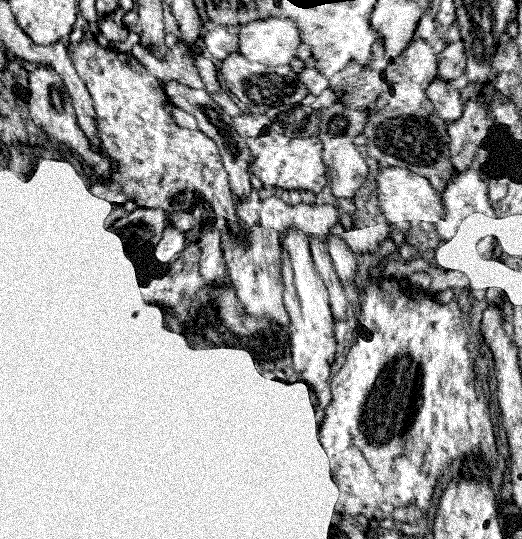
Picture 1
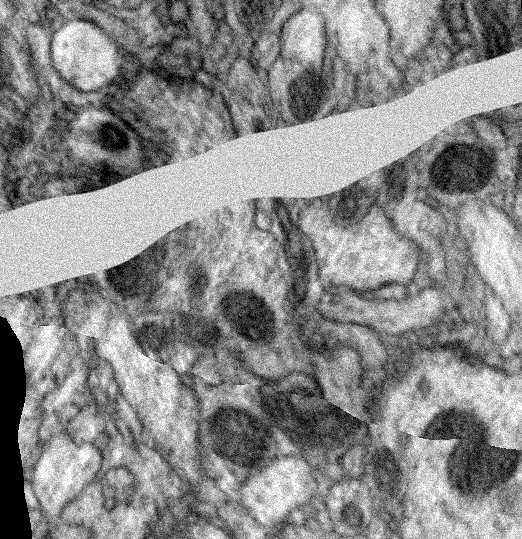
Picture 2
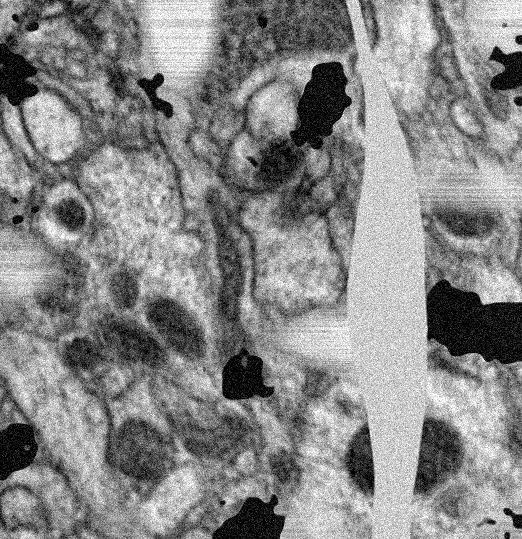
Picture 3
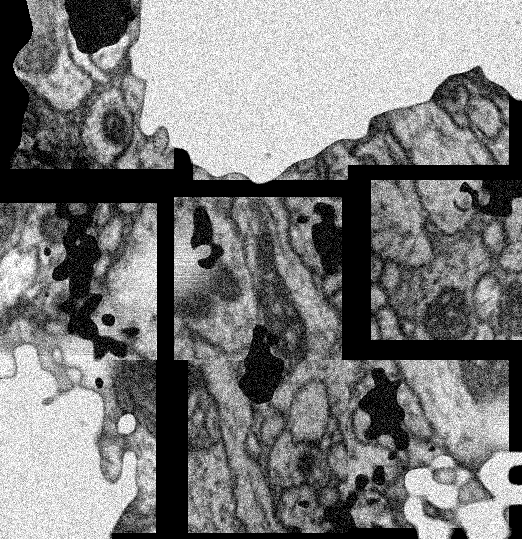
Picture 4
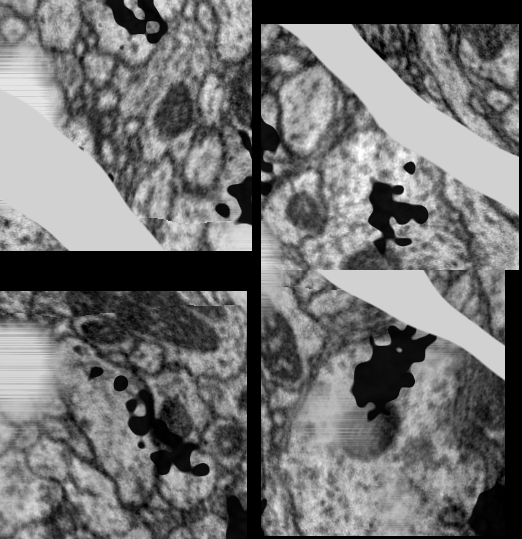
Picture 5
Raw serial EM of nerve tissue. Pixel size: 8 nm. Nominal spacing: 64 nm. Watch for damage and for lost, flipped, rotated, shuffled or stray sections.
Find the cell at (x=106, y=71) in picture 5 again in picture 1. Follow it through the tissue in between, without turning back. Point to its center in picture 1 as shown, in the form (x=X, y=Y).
(x=316, y=83)

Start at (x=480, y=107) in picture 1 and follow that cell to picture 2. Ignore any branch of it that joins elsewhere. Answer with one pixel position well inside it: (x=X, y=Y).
(x=507, y=159)

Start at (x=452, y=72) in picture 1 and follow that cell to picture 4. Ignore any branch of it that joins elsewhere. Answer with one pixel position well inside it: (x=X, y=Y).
(x=494, y=231)

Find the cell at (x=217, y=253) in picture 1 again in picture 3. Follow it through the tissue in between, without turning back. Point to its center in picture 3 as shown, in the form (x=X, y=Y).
(x=177, y=402)

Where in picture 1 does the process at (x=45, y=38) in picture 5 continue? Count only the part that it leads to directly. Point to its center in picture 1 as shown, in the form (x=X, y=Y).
(x=268, y=44)

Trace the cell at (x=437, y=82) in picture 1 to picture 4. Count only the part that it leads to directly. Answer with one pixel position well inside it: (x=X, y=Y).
(x=487, y=295)

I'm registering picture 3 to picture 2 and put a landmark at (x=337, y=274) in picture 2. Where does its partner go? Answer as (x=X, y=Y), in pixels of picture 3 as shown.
(x=271, y=287)

